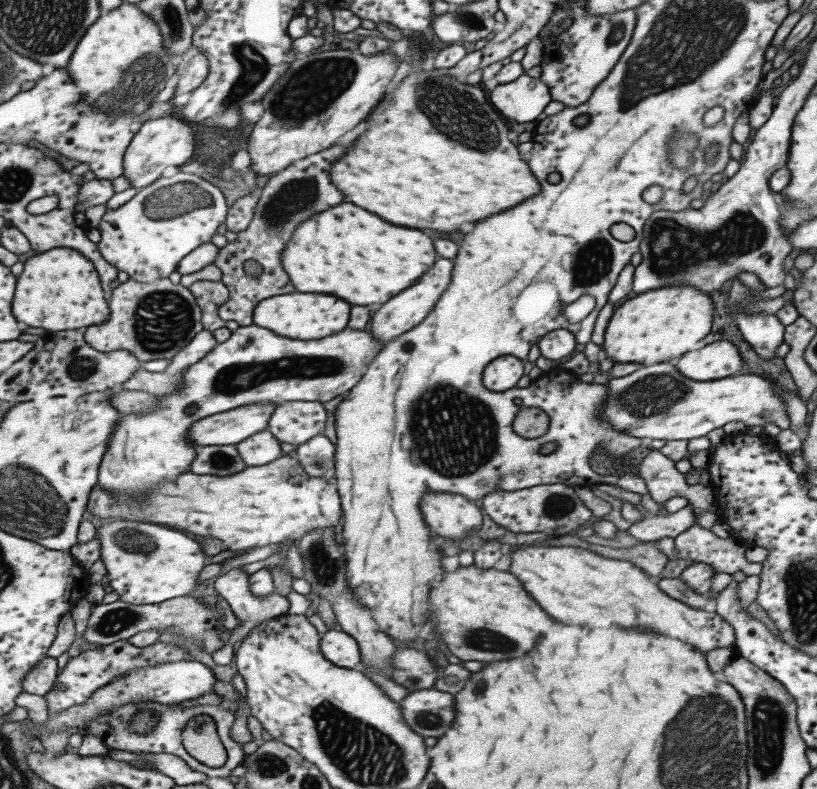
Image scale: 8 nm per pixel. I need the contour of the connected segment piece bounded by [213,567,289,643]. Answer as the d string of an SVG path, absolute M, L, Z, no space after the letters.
M239 567L228 570L214 580L213 590L223 597L239 625L229 631L229 642L249 636L250 630L264 620L287 614L289 603L285 597L273 592L266 597L256 597L249 590L248 574Z

